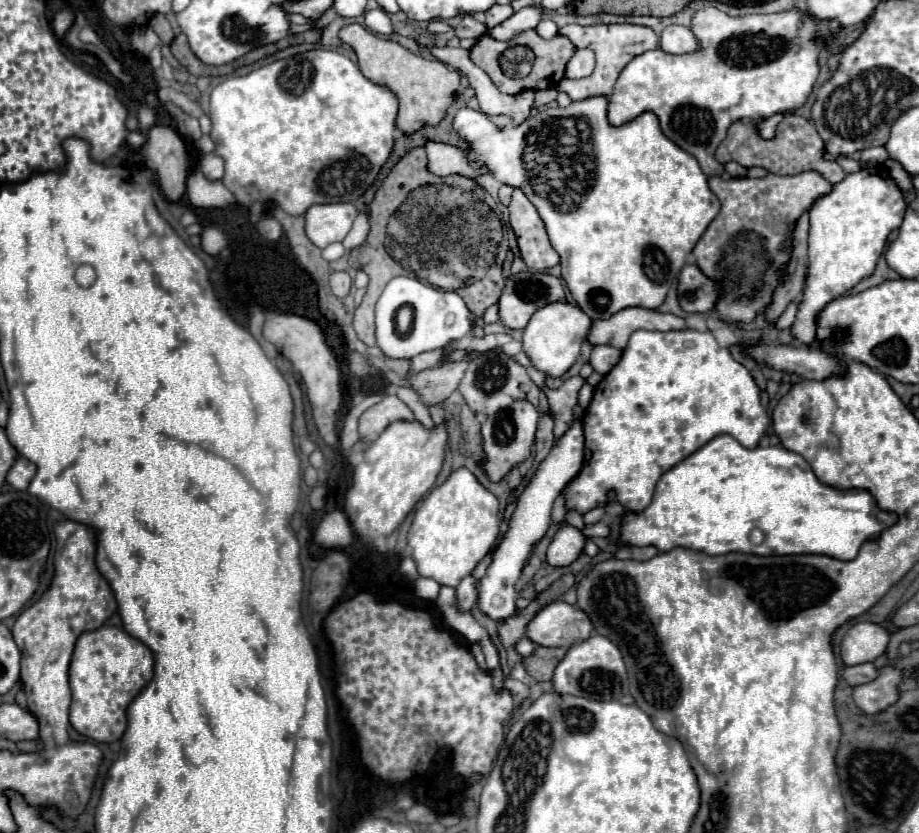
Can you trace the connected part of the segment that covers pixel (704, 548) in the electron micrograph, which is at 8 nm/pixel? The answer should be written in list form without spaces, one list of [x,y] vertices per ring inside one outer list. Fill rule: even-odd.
[[[719,434],[661,476],[661,488],[655,490],[653,502],[643,512],[627,512],[621,518],[619,544],[653,544],[661,552],[683,546],[711,556],[727,552],[745,552],[757,556],[827,554],[839,560],[853,560],[865,540],[877,538],[881,530],[889,528],[893,522],[895,514],[879,510],[869,492],[837,490],[821,484],[803,456],[781,446],[745,448],[729,434]],[[755,528],[763,532],[761,544],[751,542],[751,532]]]

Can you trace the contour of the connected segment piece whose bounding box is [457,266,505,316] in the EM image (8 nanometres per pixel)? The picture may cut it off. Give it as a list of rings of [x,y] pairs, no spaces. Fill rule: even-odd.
[[[491,266],[485,278],[465,288],[459,288],[457,292],[461,294],[461,298],[465,300],[473,316],[483,316],[489,306],[497,304],[503,284],[505,284],[505,278],[501,282],[501,266]]]

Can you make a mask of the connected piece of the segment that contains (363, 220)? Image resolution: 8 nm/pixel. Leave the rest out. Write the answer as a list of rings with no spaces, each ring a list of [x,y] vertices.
[[[361,212],[361,214],[355,218],[355,224],[353,224],[351,232],[349,232],[349,234],[345,236],[345,240],[343,240],[345,250],[349,252],[349,250],[353,250],[355,246],[361,246],[361,244],[365,242],[365,238],[367,238],[367,232],[369,232],[369,222],[367,222],[367,216]]]

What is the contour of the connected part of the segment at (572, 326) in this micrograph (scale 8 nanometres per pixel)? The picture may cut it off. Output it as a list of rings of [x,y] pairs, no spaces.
[[[553,302],[539,308],[523,330],[523,350],[537,370],[547,376],[563,376],[579,356],[581,344],[587,338],[591,318],[571,302]]]

